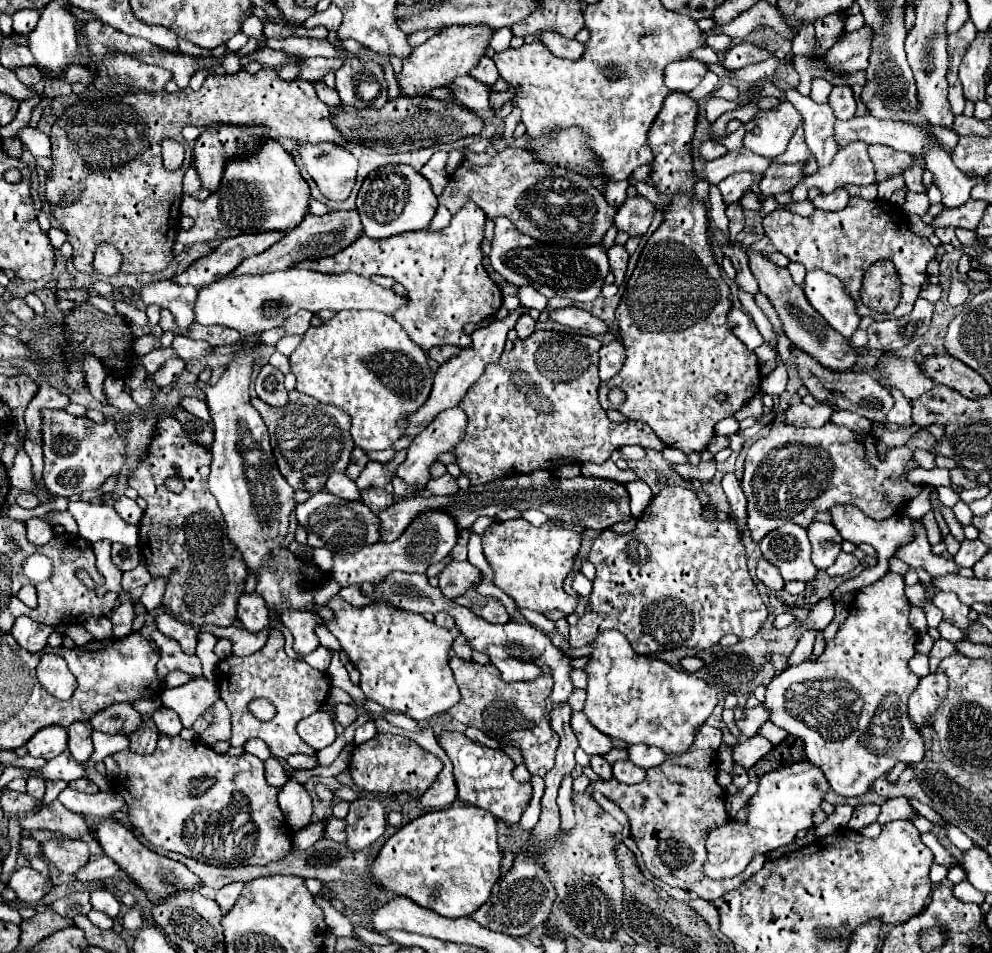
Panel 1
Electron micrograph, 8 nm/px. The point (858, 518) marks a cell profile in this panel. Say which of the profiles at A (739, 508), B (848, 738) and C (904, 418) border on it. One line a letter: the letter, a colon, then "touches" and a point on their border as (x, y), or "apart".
A: apart
B: touches (874, 581)
C: apart

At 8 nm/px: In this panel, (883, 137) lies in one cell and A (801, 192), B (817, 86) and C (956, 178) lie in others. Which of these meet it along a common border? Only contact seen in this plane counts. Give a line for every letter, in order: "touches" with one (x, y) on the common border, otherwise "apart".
A: touches (854, 141)
B: apart
C: touches (936, 145)

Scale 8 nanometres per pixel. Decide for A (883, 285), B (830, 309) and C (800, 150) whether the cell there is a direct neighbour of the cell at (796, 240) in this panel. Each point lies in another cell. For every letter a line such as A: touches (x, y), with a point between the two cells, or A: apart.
A: touches (900, 287)
B: touches (841, 283)
C: apart

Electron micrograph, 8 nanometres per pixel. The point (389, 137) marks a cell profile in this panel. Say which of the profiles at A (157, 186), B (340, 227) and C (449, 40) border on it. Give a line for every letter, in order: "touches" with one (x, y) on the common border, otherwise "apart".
A: touches (339, 129)
B: apart
C: touches (415, 95)

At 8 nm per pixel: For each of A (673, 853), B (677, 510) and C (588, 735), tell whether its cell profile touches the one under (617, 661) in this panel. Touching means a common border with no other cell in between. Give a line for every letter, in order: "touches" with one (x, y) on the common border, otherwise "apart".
A: touches (690, 745)
B: touches (625, 637)
C: touches (595, 726)

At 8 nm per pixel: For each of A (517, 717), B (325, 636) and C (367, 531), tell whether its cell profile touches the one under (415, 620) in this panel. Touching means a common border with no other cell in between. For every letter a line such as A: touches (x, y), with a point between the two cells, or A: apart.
A: touches (456, 684)
B: touches (332, 634)
C: apart

